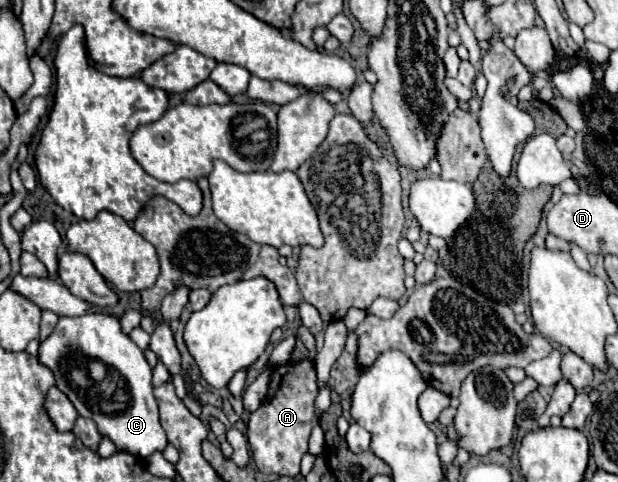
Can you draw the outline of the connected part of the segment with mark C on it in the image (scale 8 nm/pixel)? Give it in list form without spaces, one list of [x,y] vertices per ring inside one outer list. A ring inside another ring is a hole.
[[[108,311],[84,313],[78,317],[60,317],[48,339],[40,341],[38,361],[48,367],[56,377],[56,387],[72,401],[82,417],[92,419],[104,437],[110,437],[118,451],[134,453],[136,457],[148,457],[154,451],[162,451],[168,441],[158,421],[158,403],[152,395],[152,369],[144,359],[144,351],[122,333],[120,319]],[[74,353],[80,359],[98,359],[106,367],[114,369],[110,379],[94,387],[78,387],[70,383],[62,373],[62,361]]]

